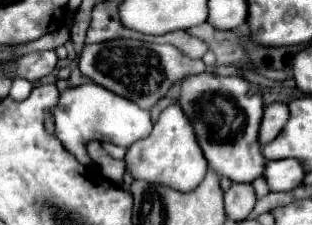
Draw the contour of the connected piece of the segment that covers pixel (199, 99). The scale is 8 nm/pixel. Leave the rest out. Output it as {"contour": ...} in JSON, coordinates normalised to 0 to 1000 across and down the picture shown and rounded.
{"contour":[[[609,329],[577,364],[577,480],[615,542],[635,640],[654,676],[667,747],[724,782],[744,818],[801,818],[840,773],[840,702],[827,640],[827,569],[846,498],[840,418],[814,409],[801,364],[763,338],[705,329]]]}

